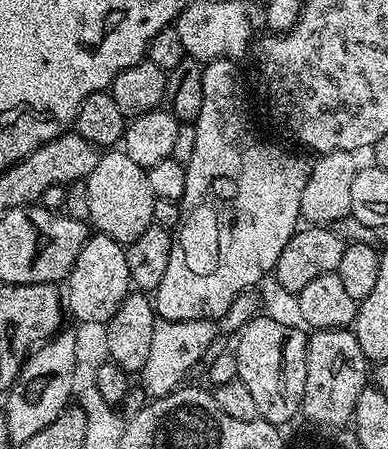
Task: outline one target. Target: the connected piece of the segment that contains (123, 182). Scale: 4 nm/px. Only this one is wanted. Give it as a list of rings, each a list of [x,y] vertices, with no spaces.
[[[122,150],[102,153],[96,168],[85,181],[89,192],[89,222],[98,233],[108,235],[119,245],[126,246],[154,223],[152,214],[156,198],[149,185],[147,171]]]

